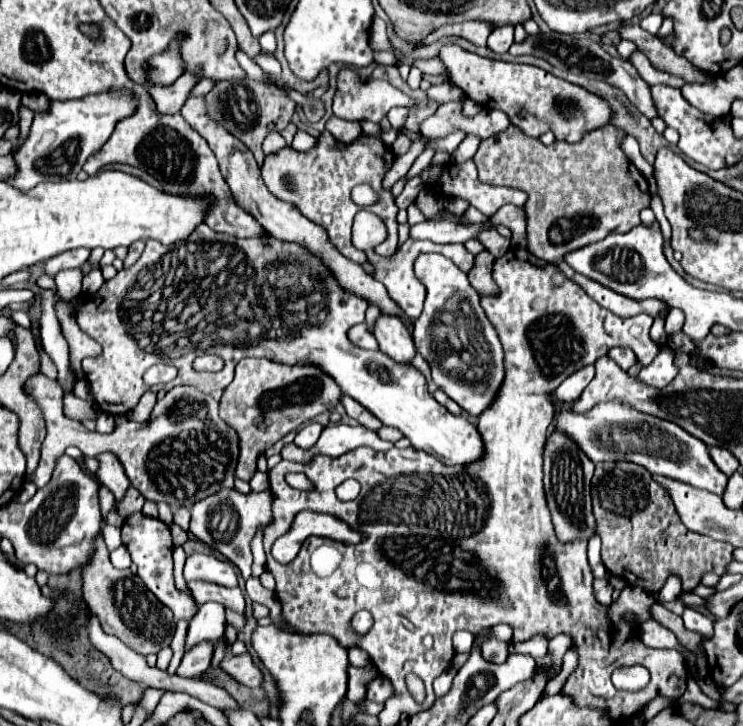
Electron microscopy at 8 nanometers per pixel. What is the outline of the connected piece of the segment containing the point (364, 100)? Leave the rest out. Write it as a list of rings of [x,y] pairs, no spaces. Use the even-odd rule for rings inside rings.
[[[341,68],[337,74],[337,92],[333,98],[333,114],[343,118],[343,120],[369,120],[379,124],[387,112],[395,106],[403,106],[403,108],[415,108],[417,100],[405,96],[401,90],[397,90],[395,86],[391,86],[387,80],[361,80],[361,76],[357,74],[355,68]]]

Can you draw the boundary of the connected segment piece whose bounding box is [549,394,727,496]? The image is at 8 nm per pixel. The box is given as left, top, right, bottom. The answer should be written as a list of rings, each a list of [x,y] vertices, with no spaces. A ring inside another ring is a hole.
[[[551,394],[549,400],[555,408],[555,430],[567,434],[587,454],[591,462],[597,464],[627,460],[647,468],[651,474],[679,480],[719,496],[723,494],[723,486],[727,486],[727,476],[711,460],[709,448],[677,424],[643,414],[621,400],[599,402],[585,414],[575,414],[571,408],[565,408],[555,394]]]

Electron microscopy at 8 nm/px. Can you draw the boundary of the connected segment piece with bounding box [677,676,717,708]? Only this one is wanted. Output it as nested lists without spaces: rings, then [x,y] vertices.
[[[693,676],[689,678],[687,690],[685,690],[685,694],[681,696],[681,700],[679,700],[679,704],[677,704],[677,706],[681,706],[683,702],[695,702],[695,704],[699,704],[699,706],[703,706],[703,708],[717,708],[717,702],[715,702],[713,698],[705,696],[705,694],[701,692],[701,688],[697,686],[697,682],[695,682],[695,678],[693,678]]]

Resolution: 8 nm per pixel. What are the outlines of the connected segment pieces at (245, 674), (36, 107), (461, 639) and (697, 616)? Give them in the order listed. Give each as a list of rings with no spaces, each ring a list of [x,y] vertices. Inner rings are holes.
[[[245,652],[241,656],[227,656],[227,658],[223,658],[220,663],[220,668],[238,682],[249,686],[249,688],[257,688],[263,682],[263,674],[253,664],[249,652]]]
[[[27,92],[23,94],[23,106],[31,108],[33,112],[47,112],[49,110],[49,98],[45,94],[39,94],[39,92]]]
[[[457,631],[453,635],[453,646],[457,653],[470,652],[475,636],[469,631]]]
[[[685,608],[683,612],[683,622],[685,628],[691,632],[697,632],[703,640],[711,640],[713,636],[713,620],[701,612],[695,612],[691,608]]]

